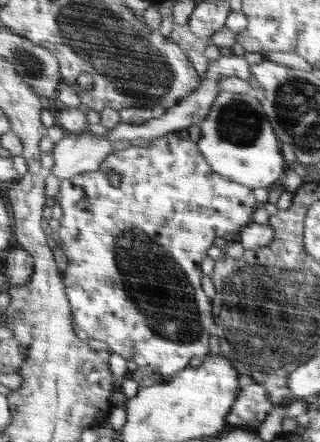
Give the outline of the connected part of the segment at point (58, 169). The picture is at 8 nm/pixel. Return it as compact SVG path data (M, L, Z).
M89 131L68 134L53 148L53 169L50 173L58 179L71 179L83 172L95 171L113 151L114 143L103 135Z

